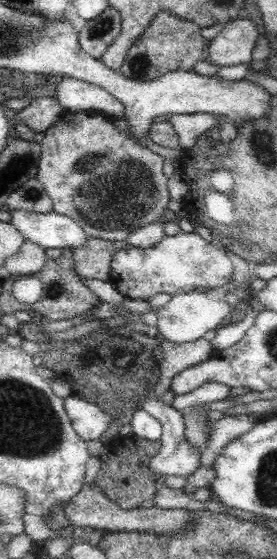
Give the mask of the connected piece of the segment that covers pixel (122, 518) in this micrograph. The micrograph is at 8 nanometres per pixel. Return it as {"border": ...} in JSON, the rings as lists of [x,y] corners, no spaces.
{"border":[[[96,484],[82,485],[70,503],[64,508],[64,516],[70,520],[78,532],[88,532],[93,529],[102,529],[114,532],[156,531],[156,533],[177,533],[183,529],[191,519],[189,510],[184,509],[160,509],[156,507],[134,508],[124,510],[114,504]]]}

